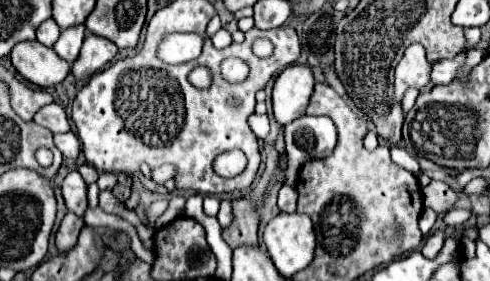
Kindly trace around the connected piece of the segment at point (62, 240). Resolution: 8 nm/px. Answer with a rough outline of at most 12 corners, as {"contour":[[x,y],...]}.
{"contour":[[67,213],[55,233],[61,253],[77,243],[83,219]]}

